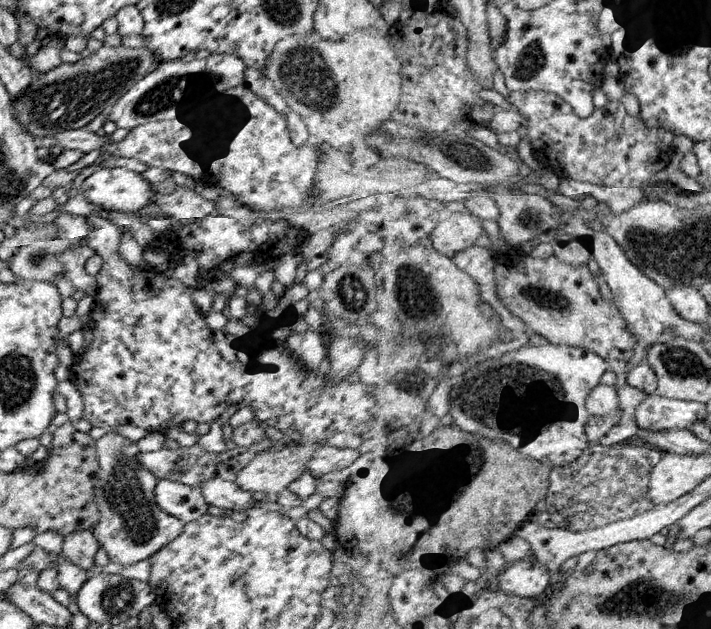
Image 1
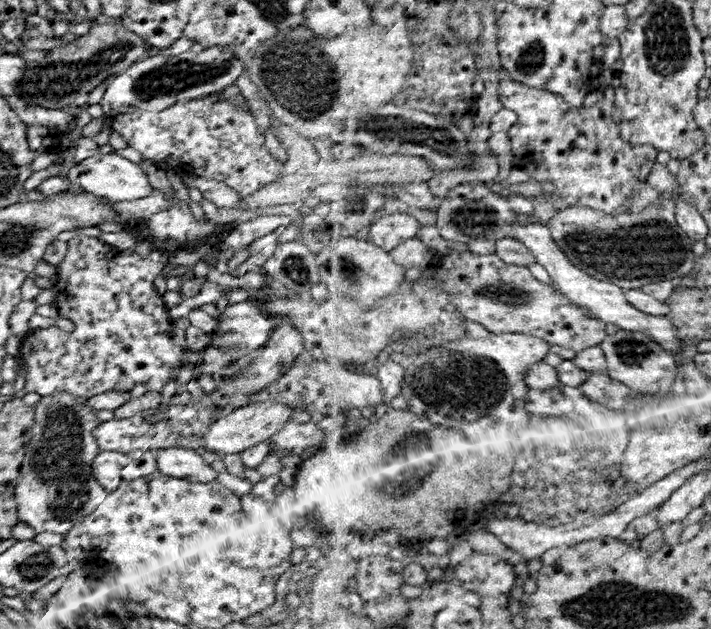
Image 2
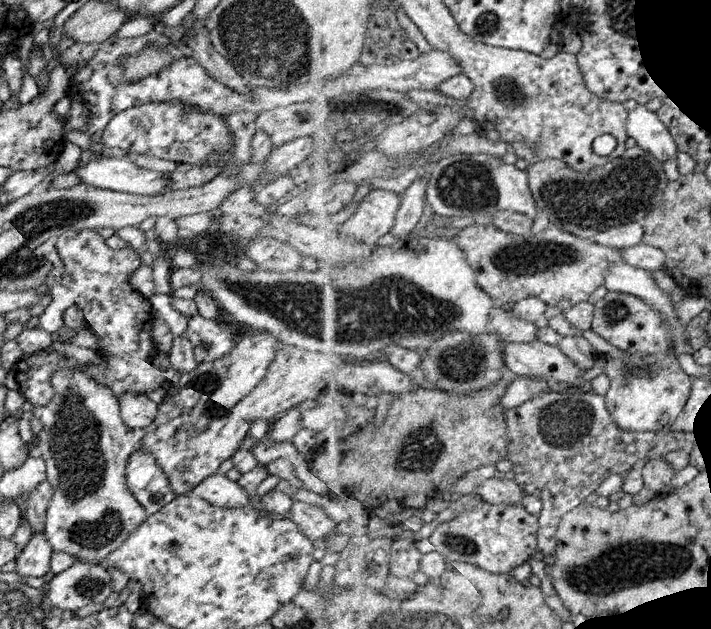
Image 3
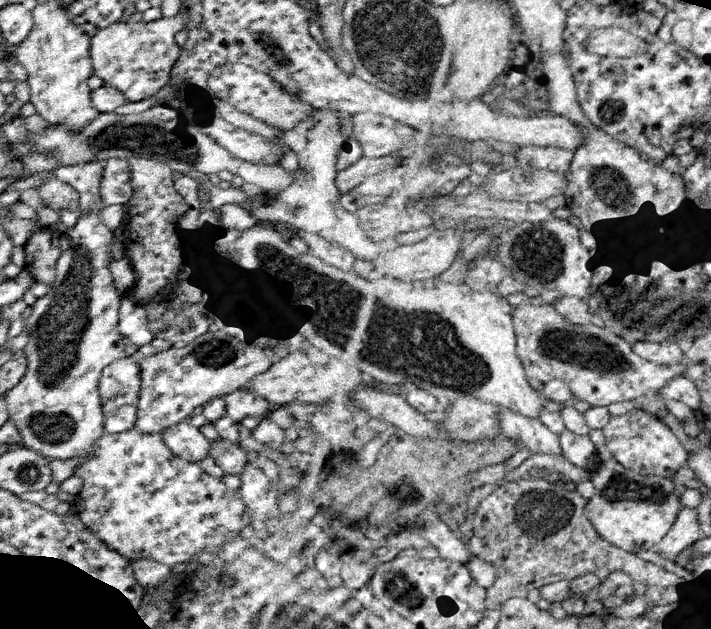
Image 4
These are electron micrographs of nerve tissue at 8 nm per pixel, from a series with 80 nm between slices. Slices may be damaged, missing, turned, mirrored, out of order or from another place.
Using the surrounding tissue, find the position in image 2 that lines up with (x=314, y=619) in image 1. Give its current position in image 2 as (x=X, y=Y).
(x=269, y=600)

